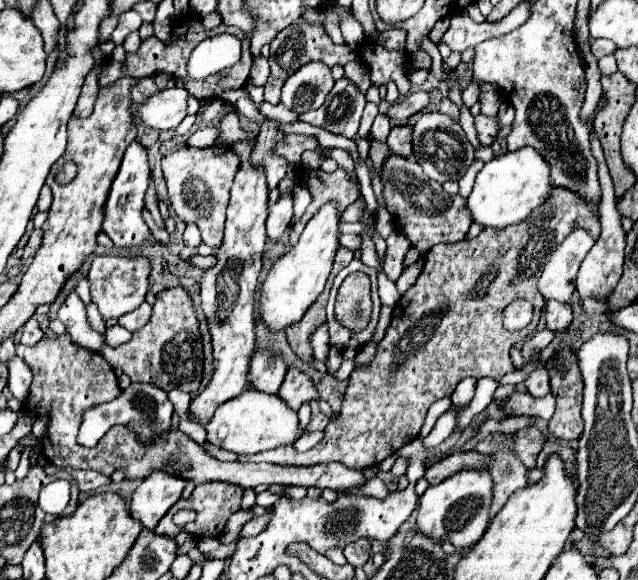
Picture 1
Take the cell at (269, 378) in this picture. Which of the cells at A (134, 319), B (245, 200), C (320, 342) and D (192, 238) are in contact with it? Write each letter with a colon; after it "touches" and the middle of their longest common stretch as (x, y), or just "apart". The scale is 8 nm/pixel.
A: apart
B: touches (247, 371)
C: apart
D: apart

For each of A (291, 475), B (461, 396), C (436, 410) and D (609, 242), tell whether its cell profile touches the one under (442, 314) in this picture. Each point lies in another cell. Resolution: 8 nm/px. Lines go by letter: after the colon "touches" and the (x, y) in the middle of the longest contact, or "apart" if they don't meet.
A: touches (302, 465)
B: touches (464, 379)
C: touches (427, 412)
D: touches (600, 229)

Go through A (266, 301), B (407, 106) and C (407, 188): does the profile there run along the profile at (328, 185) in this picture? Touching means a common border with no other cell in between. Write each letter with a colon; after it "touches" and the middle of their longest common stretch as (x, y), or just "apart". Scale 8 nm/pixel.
A: touches (315, 214)
B: apart
C: apart

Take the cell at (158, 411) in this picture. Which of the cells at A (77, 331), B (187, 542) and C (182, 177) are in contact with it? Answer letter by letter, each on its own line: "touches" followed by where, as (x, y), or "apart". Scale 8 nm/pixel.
A: apart
B: apart
C: apart

